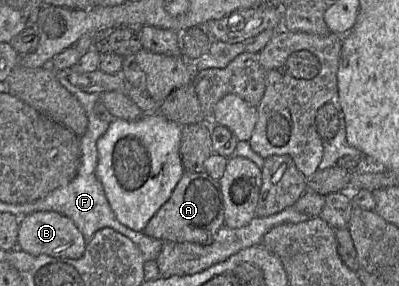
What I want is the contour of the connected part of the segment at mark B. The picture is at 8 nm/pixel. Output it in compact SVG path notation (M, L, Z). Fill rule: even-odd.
M37 211L20 217L17 248L31 255L78 259L85 252L82 233L67 216Z

